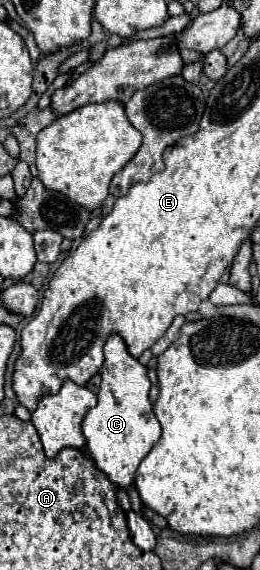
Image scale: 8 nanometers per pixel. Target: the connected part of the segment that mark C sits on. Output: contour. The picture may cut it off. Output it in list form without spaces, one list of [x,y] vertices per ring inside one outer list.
[[[118,334],[108,336],[104,344],[104,356],[106,360],[100,368],[102,384],[98,392],[98,404],[84,416],[82,432],[96,466],[108,476],[110,482],[128,488],[134,482],[134,474],[142,458],[160,440],[162,428],[152,412],[152,402],[148,396],[152,386],[148,380],[148,368],[130,356],[124,340]]]

